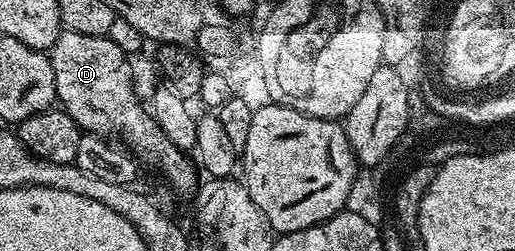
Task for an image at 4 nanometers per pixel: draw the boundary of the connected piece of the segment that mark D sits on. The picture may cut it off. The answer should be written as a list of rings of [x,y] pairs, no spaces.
[[[66,29],[48,50],[48,56],[56,79],[57,104],[72,115],[83,134],[117,139],[123,146],[126,144],[125,148],[131,154],[139,153],[148,164],[155,165],[178,193],[190,195],[198,189],[200,173],[195,162],[165,137],[164,131],[154,121],[154,114],[137,97],[130,58],[110,36],[80,35]]]

